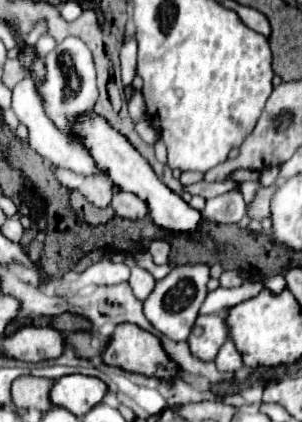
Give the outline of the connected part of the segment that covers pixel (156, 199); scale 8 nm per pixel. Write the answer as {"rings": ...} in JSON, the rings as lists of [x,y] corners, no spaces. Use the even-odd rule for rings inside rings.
{"rings":[[[93,115],[93,119],[89,119],[89,123],[85,123],[85,127],[81,127],[81,131],[85,131],[85,139],[89,139],[89,153],[97,161],[99,169],[109,175],[113,185],[121,187],[123,191],[131,191],[131,193],[139,195],[147,203],[149,215],[153,217],[153,221],[159,227],[169,229],[169,231],[173,231],[177,235],[193,235],[193,233],[197,233],[197,229],[201,225],[201,219],[203,219],[201,213],[195,211],[193,207],[189,207],[189,203],[185,203],[167,185],[163,185],[161,179],[151,169],[151,165],[147,163],[147,159],[141,157],[137,153],[137,149],[121,133],[117,133],[103,117]]]}

